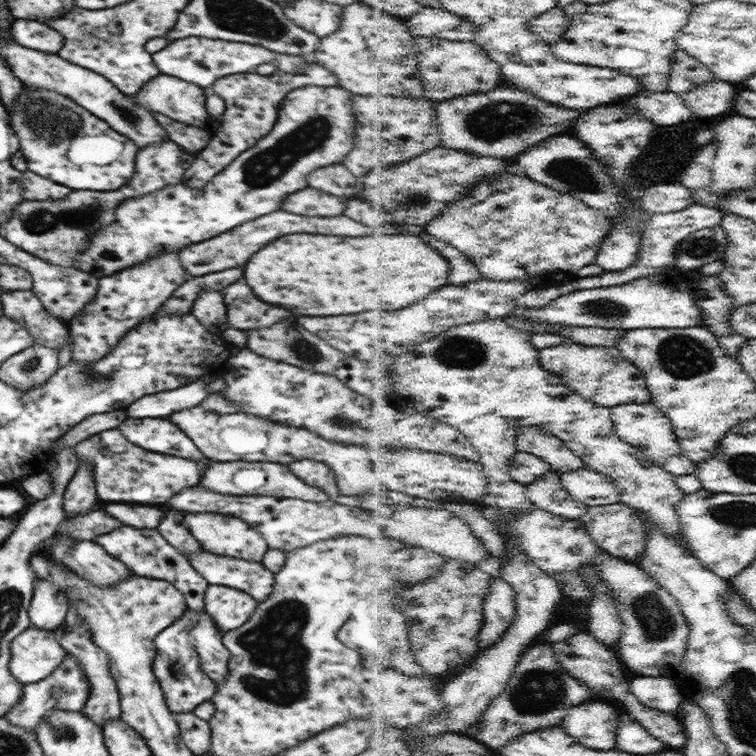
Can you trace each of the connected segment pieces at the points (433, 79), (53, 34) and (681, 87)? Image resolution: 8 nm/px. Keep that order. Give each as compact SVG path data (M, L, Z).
M418 36L416 46L428 99L441 102L475 92L490 92L504 82L499 61L478 42Z
M16 19L10 32L13 40L20 46L42 53L57 54L65 43L60 32L36 20Z
M680 48L674 56L671 90L686 95L697 86L717 80L716 73L701 60Z

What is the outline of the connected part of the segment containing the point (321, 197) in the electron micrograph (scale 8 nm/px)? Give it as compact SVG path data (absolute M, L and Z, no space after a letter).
M306 188L293 192L284 200L282 210L302 216L340 216L344 212L346 202L332 194L322 194L320 190Z

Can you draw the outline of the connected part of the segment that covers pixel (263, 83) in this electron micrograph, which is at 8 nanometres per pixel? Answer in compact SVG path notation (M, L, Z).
M312 60L304 70L300 72L286 72L276 69L270 76L260 76L255 72L244 72L238 76L223 76L220 80L215 80L209 92L224 99L226 108L223 112L224 118L220 120L218 128L211 136L209 143L198 152L194 162L182 175L182 182L190 189L199 189L224 170L241 152L254 146L261 138L268 134L274 122L277 121L278 111L280 110L284 97L295 88L306 86L326 86L338 85L335 74L332 74L322 64Z

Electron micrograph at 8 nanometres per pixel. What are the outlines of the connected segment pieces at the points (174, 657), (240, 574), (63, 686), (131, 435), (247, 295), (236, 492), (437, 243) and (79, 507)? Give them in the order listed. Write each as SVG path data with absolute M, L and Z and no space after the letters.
M184 614L155 638L157 655L153 662L153 673L161 686L168 709L174 714L193 713L198 705L211 701L217 689L216 682L203 671L200 657L190 643L189 630L192 625L193 620Z
M212 552L189 554L188 560L209 584L238 588L259 603L272 594L274 574L261 562L218 556Z
M66 653L62 662L55 668L54 672L44 680L24 685L23 697L20 703L12 708L12 711L4 714L4 720L12 723L16 728L24 728L32 734L36 734L36 726L42 722L47 712L53 710L64 710L66 712L78 712L84 709L89 697L89 684L85 679L80 663L77 663L73 654Z
M130 418L117 427L123 433L124 438L137 447L172 454L180 458L192 458L200 460L202 454L198 448L176 424L162 418Z
M244 282L230 284L222 290L224 302L228 306L228 320L232 328L266 328L280 320L290 320L294 314L276 306L270 306L262 300L256 300L252 290Z
M224 462L214 464L206 470L200 484L208 490L220 492L220 494L232 494L232 496L274 496L280 499L298 499L306 502L324 503L329 500L327 494L321 489L306 484L300 477L290 472L284 464L274 462Z
M422 230L418 234L422 238L426 238L428 244L434 246L434 249L442 252L452 262L451 285L458 284L458 286L462 286L462 284L470 284L470 282L484 277L483 272L474 264L473 260L470 260L464 252L456 249L452 244L436 239L434 235L426 230Z
M80 465L64 492L64 512L66 516L78 516L96 506L96 482L90 465Z

